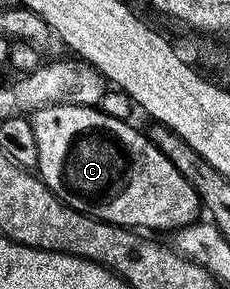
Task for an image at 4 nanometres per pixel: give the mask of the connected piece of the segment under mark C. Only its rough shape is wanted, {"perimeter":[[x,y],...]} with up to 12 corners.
{"perimeter":[[93,105],[29,120],[37,176],[85,217],[174,233],[194,185]]}

